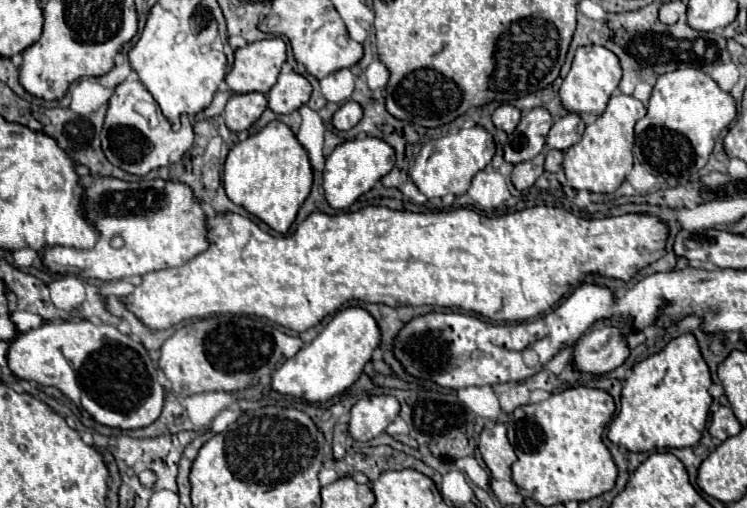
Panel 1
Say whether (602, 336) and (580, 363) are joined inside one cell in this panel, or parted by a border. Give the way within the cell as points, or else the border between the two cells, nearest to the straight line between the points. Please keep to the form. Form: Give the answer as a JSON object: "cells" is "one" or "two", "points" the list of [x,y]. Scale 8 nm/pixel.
{"cells":"one","points":[[583,353]]}

